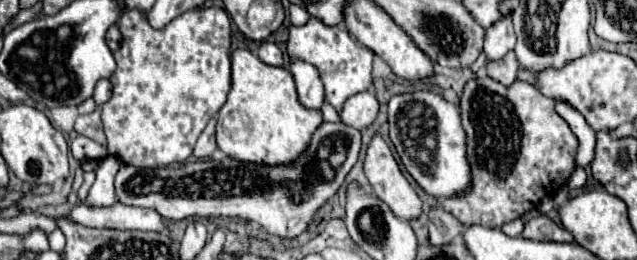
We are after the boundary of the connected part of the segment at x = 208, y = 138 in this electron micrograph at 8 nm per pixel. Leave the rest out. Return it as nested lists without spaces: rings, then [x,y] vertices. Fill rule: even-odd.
[[[210,119],[208,125],[206,125],[206,129],[202,131],[202,135],[196,141],[196,147],[194,147],[194,155],[196,157],[208,159],[214,153],[214,149],[218,147],[216,139],[214,139],[214,129],[216,129],[216,119]]]

